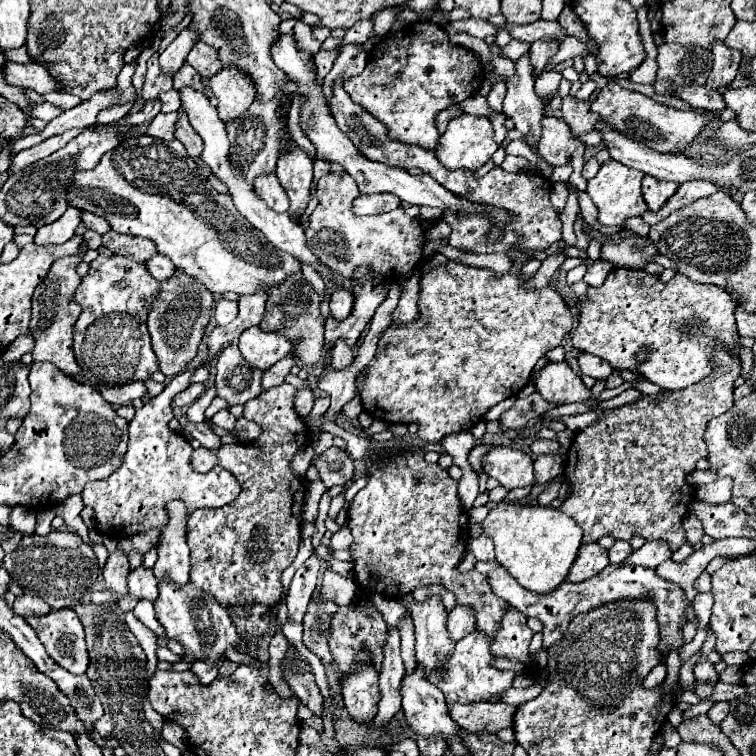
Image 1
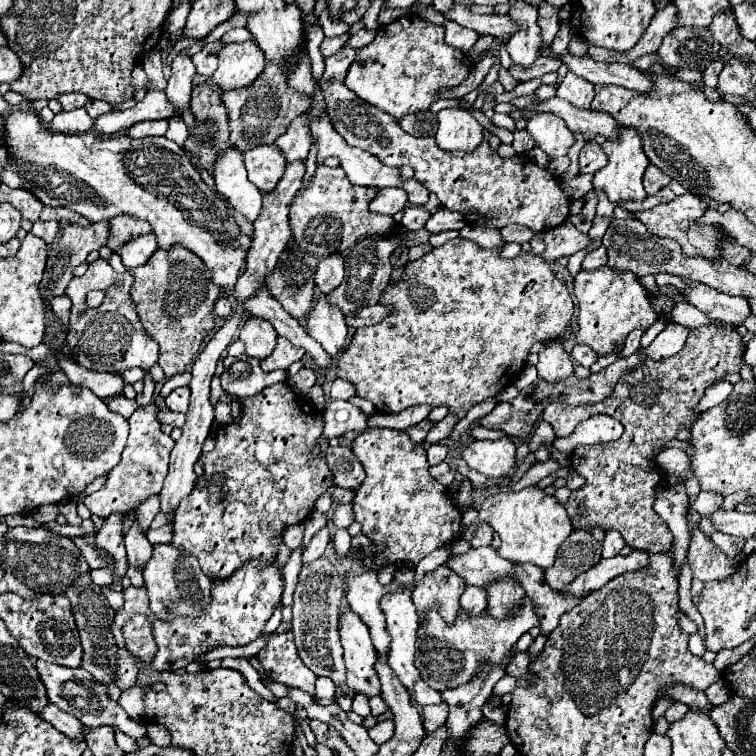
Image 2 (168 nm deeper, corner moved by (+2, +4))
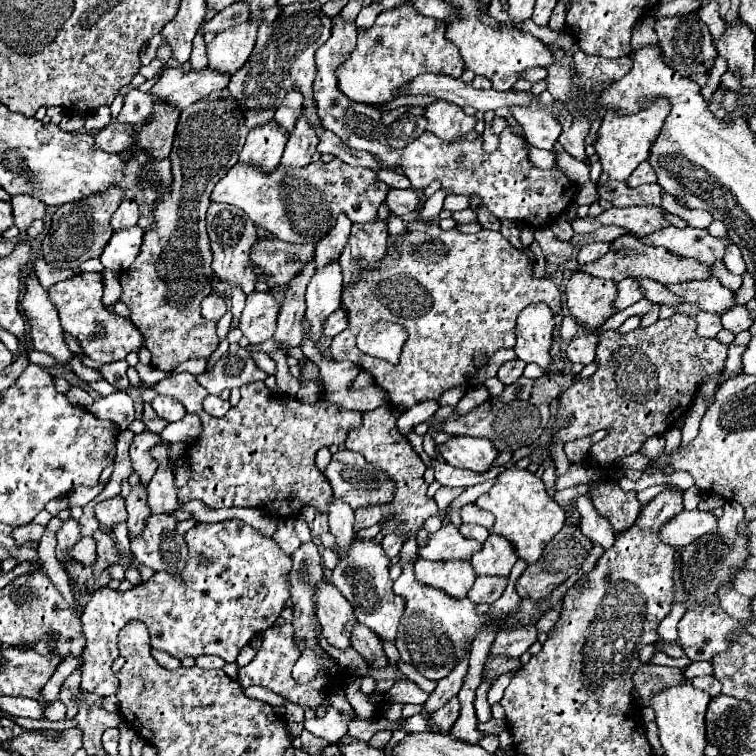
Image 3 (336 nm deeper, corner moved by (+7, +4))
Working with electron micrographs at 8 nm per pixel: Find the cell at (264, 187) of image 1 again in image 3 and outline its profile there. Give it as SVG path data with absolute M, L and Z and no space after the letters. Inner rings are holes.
M269 120L263 126L257 126L249 132L245 148L239 154L241 162L265 168L267 172L279 166L283 148L287 144L289 132L281 128L275 120Z

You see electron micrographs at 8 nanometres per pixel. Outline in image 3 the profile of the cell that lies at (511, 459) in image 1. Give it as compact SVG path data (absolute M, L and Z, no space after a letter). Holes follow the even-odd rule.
M451 436L439 446L439 456L453 468L465 468L471 472L485 472L497 458L497 450L485 438Z

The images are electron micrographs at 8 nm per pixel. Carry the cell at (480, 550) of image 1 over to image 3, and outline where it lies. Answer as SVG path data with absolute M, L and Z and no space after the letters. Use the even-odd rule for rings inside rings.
M461 524L459 530L465 538L475 538L479 542L485 542L487 536L489 536L489 530L483 528L483 526L477 526L477 524Z

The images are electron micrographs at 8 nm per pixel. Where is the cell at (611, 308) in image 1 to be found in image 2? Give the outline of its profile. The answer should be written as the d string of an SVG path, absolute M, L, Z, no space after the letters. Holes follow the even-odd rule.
M610 266L598 268L598 272L582 270L574 278L574 296L578 300L576 344L590 346L598 356L606 356L620 348L632 330L648 330L658 318L662 318L652 306L652 296L642 288L634 272L616 272Z

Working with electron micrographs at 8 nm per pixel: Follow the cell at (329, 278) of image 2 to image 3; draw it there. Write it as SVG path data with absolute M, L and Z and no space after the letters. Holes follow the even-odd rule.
M341 212L337 216L335 226L329 230L327 236L323 236L317 244L315 244L315 266L321 268L333 260L339 258L341 248L347 244L349 234L351 234L351 220Z

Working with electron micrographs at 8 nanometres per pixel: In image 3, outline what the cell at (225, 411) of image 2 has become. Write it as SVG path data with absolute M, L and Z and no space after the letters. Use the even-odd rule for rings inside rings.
M209 394L209 396L203 400L203 410L205 410L207 414L215 416L215 418L225 416L229 408L231 408L231 404L225 402L225 400L221 400L219 396L211 396L211 394Z

